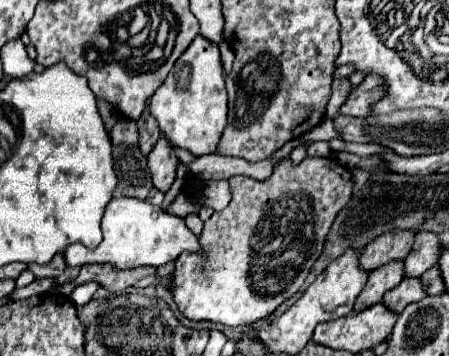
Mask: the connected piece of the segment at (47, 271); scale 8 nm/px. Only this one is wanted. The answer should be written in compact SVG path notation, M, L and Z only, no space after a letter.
M57 253L55 257L53 257L53 261L51 263L45 263L45 265L37 265L37 263L31 263L29 265L29 271L33 271L33 275L37 277L37 279L43 279L43 277L59 277L63 271L65 271L65 257L63 257L63 253Z

